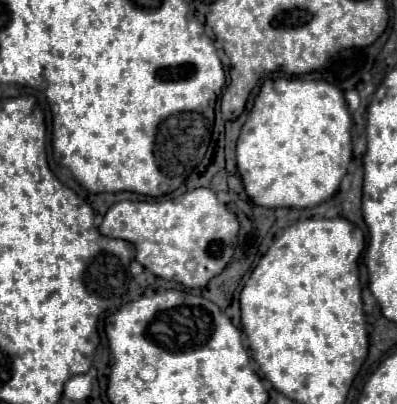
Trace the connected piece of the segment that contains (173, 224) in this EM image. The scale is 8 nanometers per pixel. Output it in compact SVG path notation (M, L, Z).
M195 188L175 199L117 202L107 210L99 232L135 244L137 262L155 276L181 282L187 288L203 288L229 264L237 246L239 220L217 200L213 190Z

